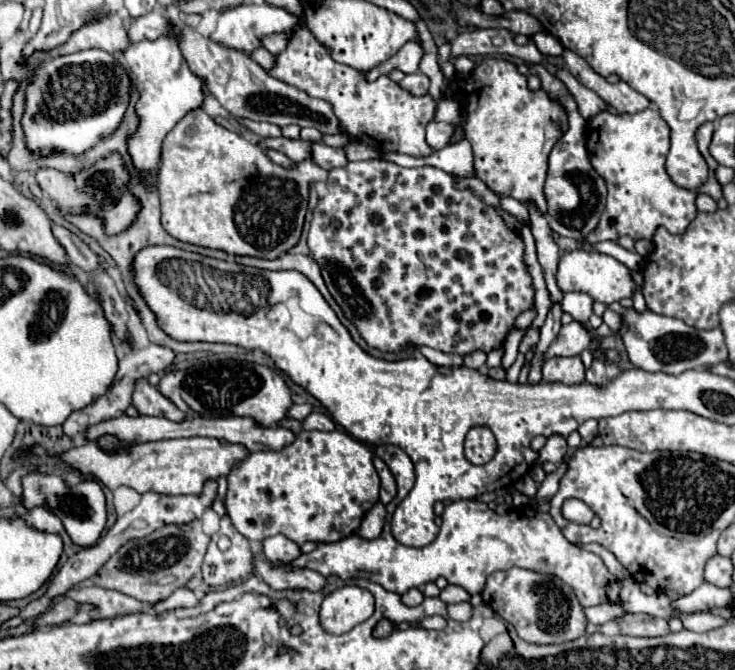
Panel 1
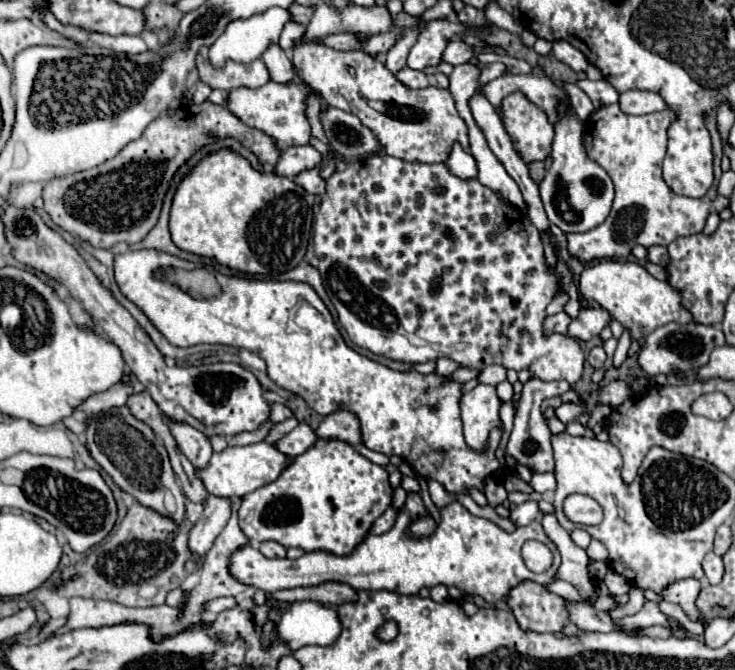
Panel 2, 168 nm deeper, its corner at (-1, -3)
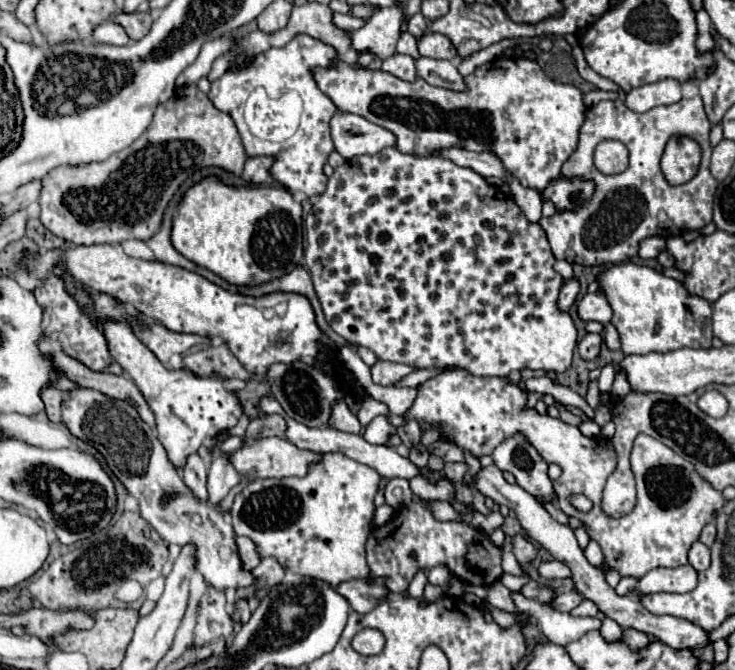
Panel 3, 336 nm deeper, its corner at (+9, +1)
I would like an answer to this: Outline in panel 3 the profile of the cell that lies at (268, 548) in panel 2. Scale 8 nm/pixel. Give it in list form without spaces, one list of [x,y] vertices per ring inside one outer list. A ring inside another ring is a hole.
[[[238,536],[236,544],[238,544],[238,552],[240,552],[240,558],[242,558],[242,564],[246,570],[252,570],[262,562],[262,556],[258,554],[256,542],[252,542],[246,536]]]

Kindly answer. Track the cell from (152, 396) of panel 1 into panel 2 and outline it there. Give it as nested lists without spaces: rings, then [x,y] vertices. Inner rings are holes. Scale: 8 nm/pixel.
[[[168,420],[168,426],[172,430],[172,436],[178,442],[180,452],[194,464],[194,468],[196,470],[206,468],[214,452],[210,446],[210,440],[202,432],[194,430],[190,424],[176,424]]]

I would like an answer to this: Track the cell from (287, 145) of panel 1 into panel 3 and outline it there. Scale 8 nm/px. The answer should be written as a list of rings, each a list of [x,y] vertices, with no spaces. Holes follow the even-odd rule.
[[[184,86],[182,98],[174,98],[156,108],[152,124],[148,130],[128,148],[112,154],[104,162],[94,162],[84,168],[58,166],[42,178],[40,192],[40,220],[42,224],[56,236],[74,242],[76,246],[92,246],[92,244],[118,244],[126,238],[148,240],[160,230],[164,208],[168,206],[176,188],[194,174],[196,168],[218,166],[230,170],[234,174],[242,174],[244,164],[248,160],[246,150],[242,146],[240,134],[234,126],[234,120],[216,110],[210,98],[200,92],[196,86]]]

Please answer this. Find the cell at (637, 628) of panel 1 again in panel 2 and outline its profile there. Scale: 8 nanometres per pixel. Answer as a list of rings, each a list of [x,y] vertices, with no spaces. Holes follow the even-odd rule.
[[[564,600],[566,604],[566,610],[568,610],[568,616],[570,616],[570,622],[576,624],[580,630],[586,630],[586,632],[612,632],[612,630],[618,630],[612,622],[612,618],[606,614],[606,612],[598,612],[590,606],[590,602],[582,600],[582,602],[570,602],[570,600]]]

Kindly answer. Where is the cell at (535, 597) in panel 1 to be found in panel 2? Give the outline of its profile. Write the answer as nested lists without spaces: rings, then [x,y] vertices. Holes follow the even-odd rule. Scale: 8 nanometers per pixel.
[[[520,582],[514,586],[508,592],[508,604],[518,624],[526,630],[560,634],[568,622],[564,600],[536,582]]]

